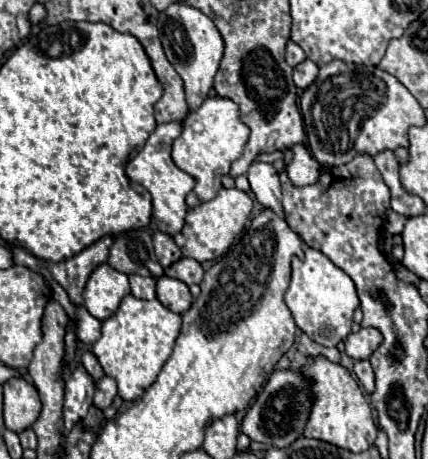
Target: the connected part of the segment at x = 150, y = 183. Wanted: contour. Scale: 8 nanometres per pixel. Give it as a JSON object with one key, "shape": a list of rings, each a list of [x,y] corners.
{"shape":[[[183,119],[157,125],[155,131],[149,135],[145,147],[125,167],[125,175],[133,183],[143,185],[151,193],[151,197],[153,197],[153,219],[155,219],[159,231],[163,231],[167,235],[175,235],[183,227],[185,213],[187,213],[185,197],[195,185],[195,179],[189,173],[181,171],[171,159],[171,145],[179,137],[181,131],[183,131]]]}

